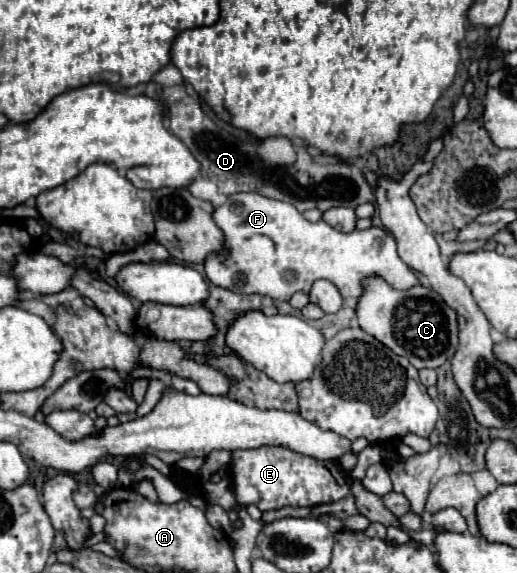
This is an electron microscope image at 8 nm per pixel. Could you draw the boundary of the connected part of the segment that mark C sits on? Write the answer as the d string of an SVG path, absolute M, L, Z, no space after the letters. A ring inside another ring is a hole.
M368 276L356 306L356 316L364 332L380 340L398 356L408 358L418 370L440 368L456 354L460 334L458 314L434 288L412 286L408 290L396 290L386 280L380 280L380 276Z

